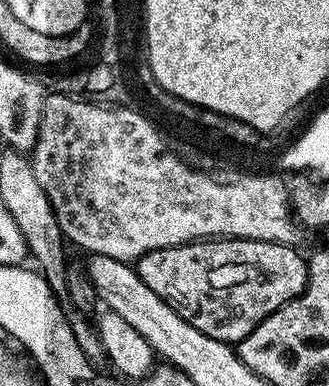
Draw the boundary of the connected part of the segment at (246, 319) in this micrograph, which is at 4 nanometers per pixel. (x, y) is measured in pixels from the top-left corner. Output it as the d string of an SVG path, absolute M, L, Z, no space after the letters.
M198 239L195 243L183 243L177 247L154 249L140 259L135 260L136 272L182 317L182 321L190 321L194 329L206 333L206 337L214 337L223 343L239 345L253 329L266 317L273 315L282 305L296 299L308 286L308 259L296 252L295 246L270 241L254 241L253 239Z

